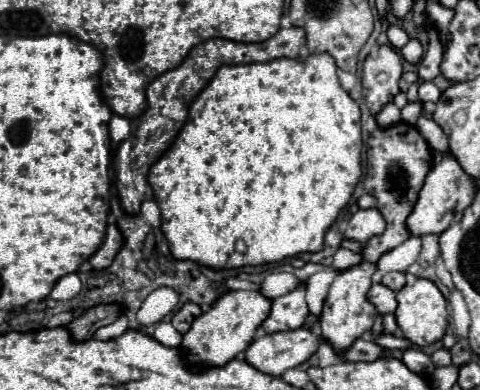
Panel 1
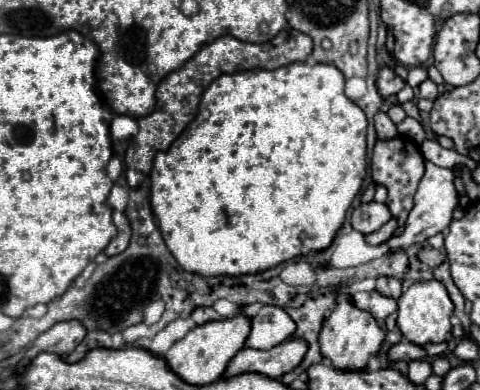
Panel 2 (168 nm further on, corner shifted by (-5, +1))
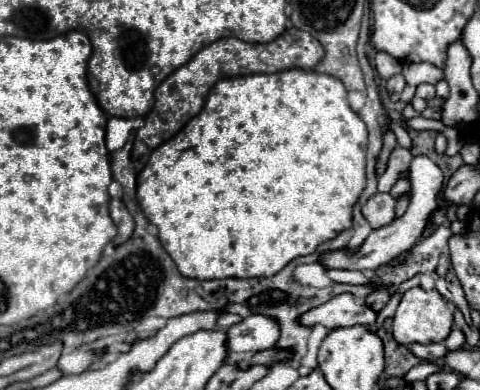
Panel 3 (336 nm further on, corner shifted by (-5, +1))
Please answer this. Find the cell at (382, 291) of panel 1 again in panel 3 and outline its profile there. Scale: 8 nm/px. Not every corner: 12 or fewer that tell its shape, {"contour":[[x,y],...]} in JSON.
{"contour":[[343,293],[303,313],[307,327],[373,325],[377,311]]}

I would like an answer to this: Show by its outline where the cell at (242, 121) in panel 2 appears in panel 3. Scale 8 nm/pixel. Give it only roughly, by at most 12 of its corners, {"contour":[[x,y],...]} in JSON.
{"contour":[[327,73],[221,79],[137,199],[179,273],[271,277],[351,227]]}

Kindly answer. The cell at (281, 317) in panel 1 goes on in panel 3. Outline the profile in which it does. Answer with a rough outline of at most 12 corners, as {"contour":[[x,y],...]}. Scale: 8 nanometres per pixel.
{"contour":[[253,313],[227,329],[229,351],[275,347],[277,319]]}

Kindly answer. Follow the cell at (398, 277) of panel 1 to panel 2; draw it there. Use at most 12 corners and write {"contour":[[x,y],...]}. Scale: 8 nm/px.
{"contour":[[379,277],[375,291],[383,297],[399,299],[401,281]]}

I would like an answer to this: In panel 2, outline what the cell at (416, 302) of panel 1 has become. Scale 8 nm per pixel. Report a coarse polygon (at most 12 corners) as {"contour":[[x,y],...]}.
{"contour":[[439,281],[413,283],[397,327],[417,345],[451,333],[453,303]]}

